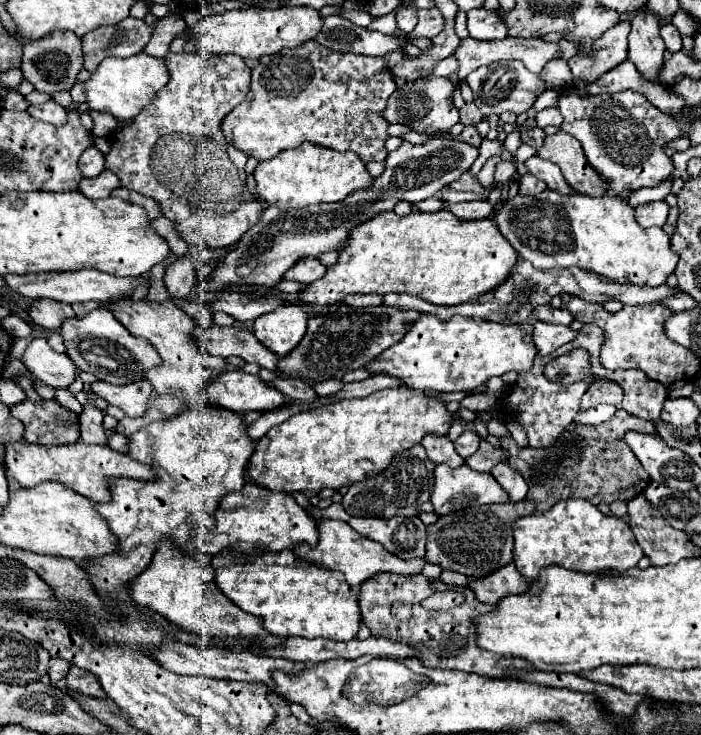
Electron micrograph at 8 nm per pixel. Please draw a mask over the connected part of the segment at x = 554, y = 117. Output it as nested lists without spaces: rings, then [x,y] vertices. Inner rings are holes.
[[[551,107],[551,109],[543,109],[541,113],[537,113],[537,115],[535,115],[535,121],[537,121],[537,125],[539,125],[541,129],[545,129],[545,127],[549,127],[549,125],[559,127],[561,121],[563,121],[563,117],[557,113],[555,107]]]

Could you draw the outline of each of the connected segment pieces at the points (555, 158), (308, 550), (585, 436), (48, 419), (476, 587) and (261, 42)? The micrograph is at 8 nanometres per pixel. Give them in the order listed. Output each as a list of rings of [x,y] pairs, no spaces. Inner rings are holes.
[[[565,131],[547,135],[537,155],[555,163],[573,191],[583,191],[585,195],[605,195],[607,193],[607,179],[603,179],[589,165],[581,149],[581,143],[573,135]]]
[[[321,517],[321,519],[317,519],[317,531],[319,531],[319,541],[317,541],[315,547],[311,547],[307,543],[299,543],[293,551],[301,559],[307,559],[311,563],[319,563],[321,567],[327,567],[327,569],[343,573],[345,581],[351,587],[360,586],[364,581],[375,575],[375,573],[379,573],[379,571],[393,571],[393,573],[405,573],[405,575],[409,575],[409,573],[419,573],[423,569],[423,565],[425,565],[423,559],[403,561],[403,559],[391,555],[381,543],[375,543],[375,541],[359,535],[345,521]],[[349,569],[351,569],[351,573],[345,573]]]
[[[617,409],[613,419],[609,421],[603,421],[599,425],[575,425],[575,429],[565,431],[563,437],[567,437],[567,445],[561,439],[559,443],[555,443],[555,447],[551,447],[551,451],[535,451],[531,447],[521,449],[511,437],[501,439],[501,445],[509,451],[509,465],[527,481],[527,499],[535,503],[535,511],[539,513],[569,497],[587,499],[593,505],[599,505],[619,499],[629,501],[639,495],[649,485],[649,475],[641,467],[633,451],[627,447],[623,439],[627,431],[657,433],[657,427],[653,421],[635,419],[633,415],[627,415],[627,411]]]
[[[25,399],[11,407],[11,413],[23,421],[23,439],[37,445],[67,445],[81,437],[79,415],[65,409],[57,399]]]
[[[513,563],[501,567],[499,571],[493,571],[485,577],[477,577],[477,579],[469,579],[469,589],[475,593],[475,597],[481,603],[497,603],[503,595],[511,595],[511,593],[523,593],[527,591],[529,581],[523,579],[523,575],[519,575],[519,571],[515,569]]]
[[[281,7],[281,9],[237,9],[221,15],[209,15],[193,29],[193,41],[203,57],[233,53],[239,57],[259,59],[263,55],[279,53],[285,47],[299,47],[323,29],[323,17],[313,7]]]

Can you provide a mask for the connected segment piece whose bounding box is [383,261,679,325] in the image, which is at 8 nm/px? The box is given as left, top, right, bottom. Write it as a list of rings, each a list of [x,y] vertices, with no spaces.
[[[519,261],[515,271],[511,273],[511,279],[507,279],[507,283],[503,283],[503,287],[497,287],[495,291],[491,291],[491,295],[483,295],[483,299],[475,299],[475,301],[463,303],[459,307],[433,305],[433,303],[427,303],[425,299],[419,299],[415,295],[407,295],[407,293],[387,293],[387,295],[383,295],[383,303],[415,309],[419,313],[435,313],[435,315],[439,315],[439,319],[449,319],[451,315],[463,315],[463,317],[483,317],[489,321],[509,325],[509,323],[525,323],[535,305],[545,305],[551,301],[553,295],[561,295],[561,293],[573,293],[585,301],[595,301],[595,303],[603,303],[607,299],[617,299],[627,305],[643,305],[643,303],[659,303],[659,301],[679,293],[679,287],[669,287],[667,283],[663,283],[661,287],[635,287],[633,283],[603,281],[593,271],[583,271],[579,267],[567,267],[567,269],[555,269],[555,271],[535,271],[535,267],[531,267],[531,263]]]

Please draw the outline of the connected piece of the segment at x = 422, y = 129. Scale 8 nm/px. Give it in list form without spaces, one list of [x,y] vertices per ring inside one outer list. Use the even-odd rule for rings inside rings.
[[[435,75],[405,83],[403,89],[397,89],[395,95],[391,95],[387,103],[387,111],[383,115],[389,123],[409,123],[413,131],[419,131],[419,133],[449,131],[459,121],[459,113],[453,107],[453,91],[455,87],[449,79],[435,77]]]

